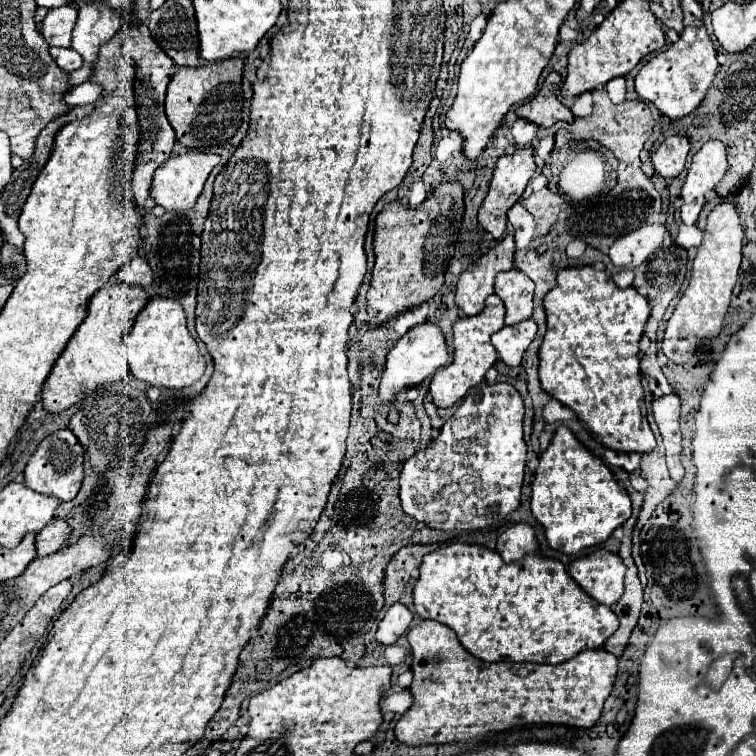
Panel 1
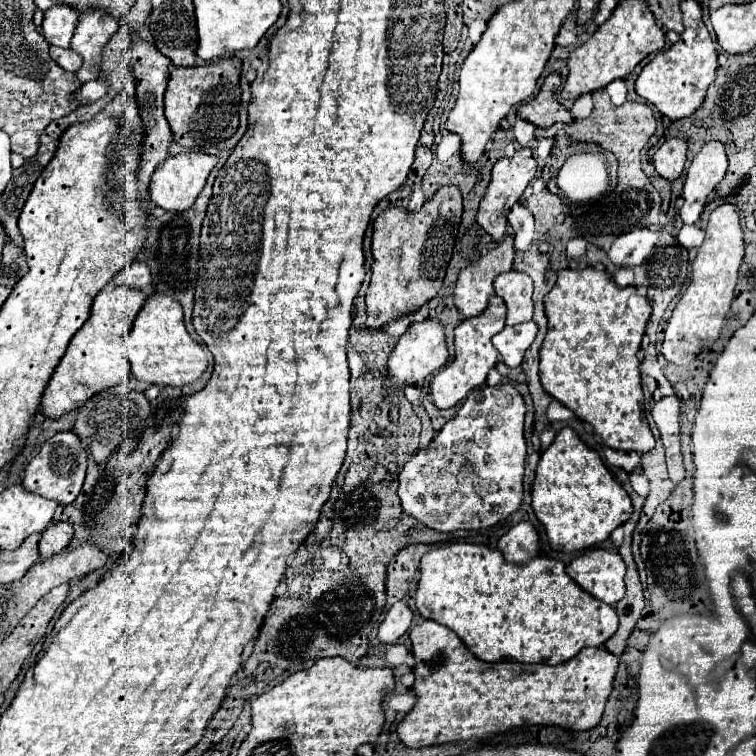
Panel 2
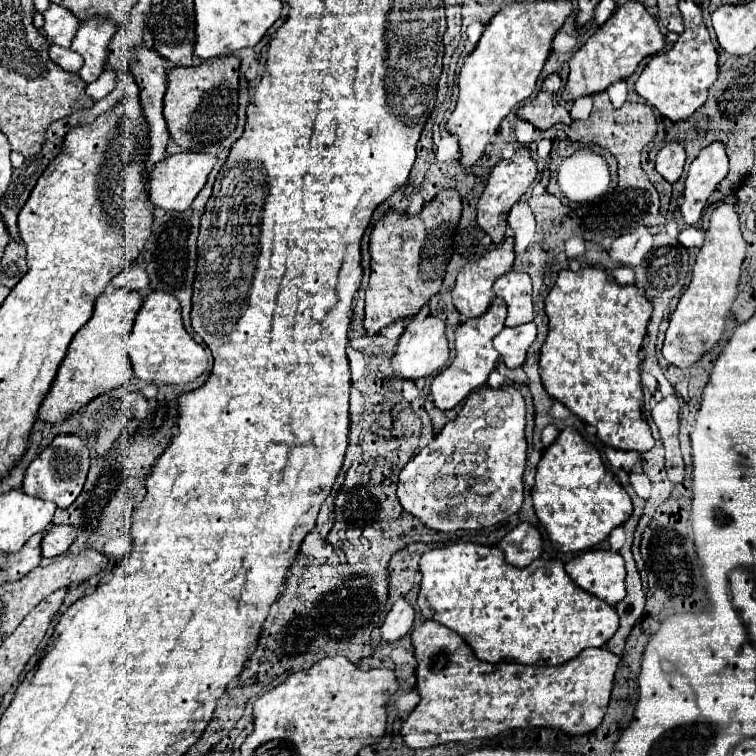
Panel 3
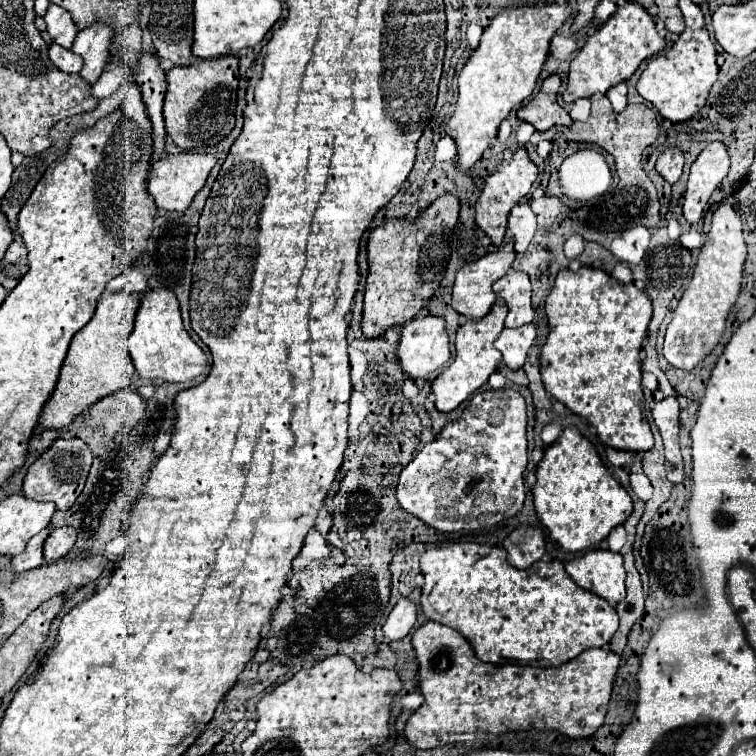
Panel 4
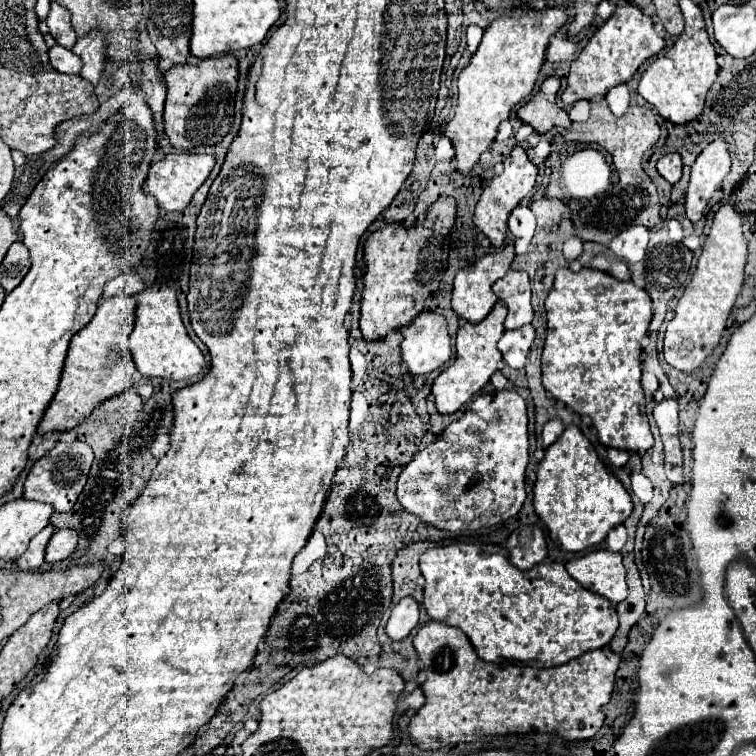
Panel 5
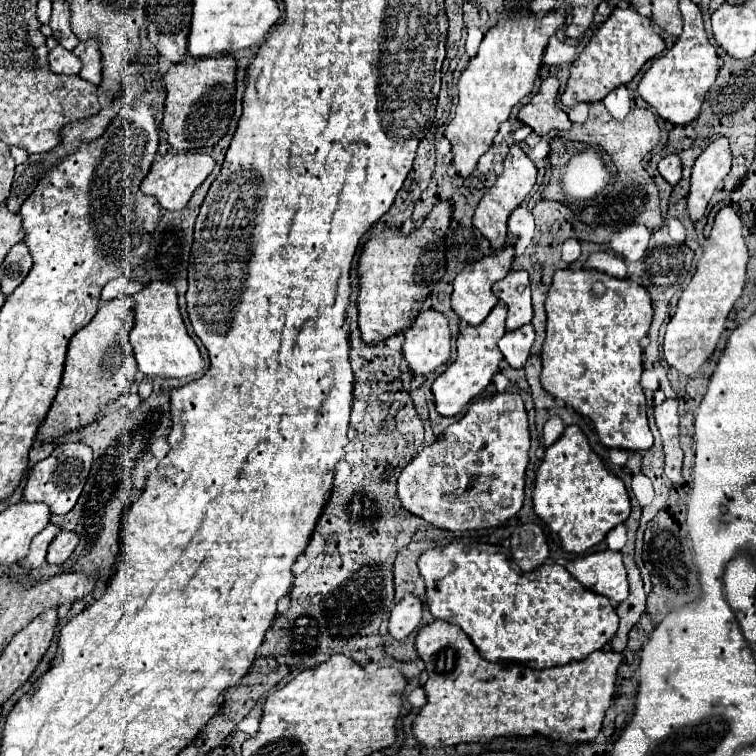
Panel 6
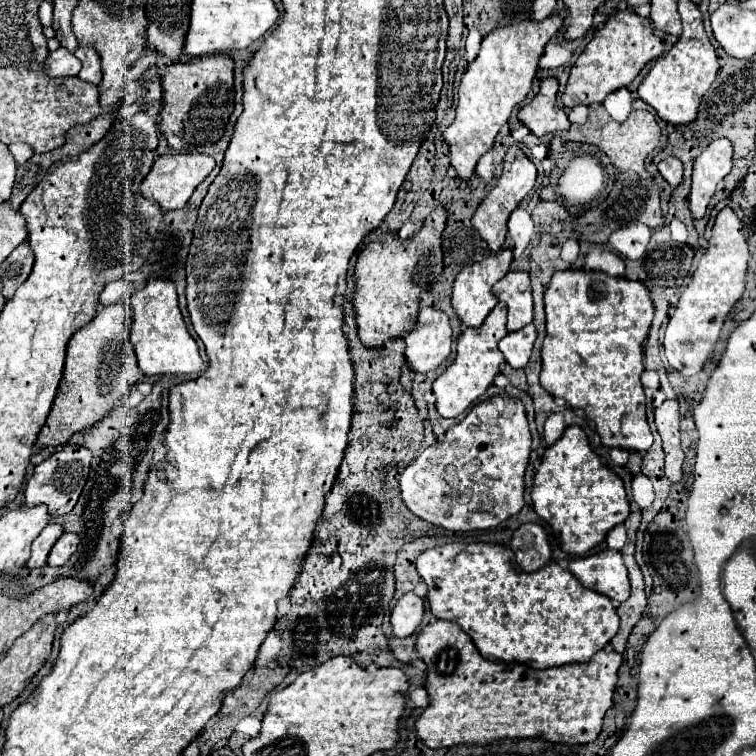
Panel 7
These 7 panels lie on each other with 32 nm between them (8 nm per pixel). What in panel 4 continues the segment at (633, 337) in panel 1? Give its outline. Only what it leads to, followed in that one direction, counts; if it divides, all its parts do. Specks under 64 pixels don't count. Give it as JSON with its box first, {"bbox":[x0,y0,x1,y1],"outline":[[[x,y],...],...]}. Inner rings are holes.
{"bbox":[542,266,654,452],"outline":[[[582,266],[578,272],[560,270],[546,298],[548,338],[542,346],[542,382],[546,392],[566,404],[574,414],[590,420],[598,430],[598,438],[618,450],[646,452],[654,446],[650,424],[644,416],[644,394],[640,386],[640,348],[652,318],[652,302],[648,294],[634,284],[622,284],[600,268]]]}

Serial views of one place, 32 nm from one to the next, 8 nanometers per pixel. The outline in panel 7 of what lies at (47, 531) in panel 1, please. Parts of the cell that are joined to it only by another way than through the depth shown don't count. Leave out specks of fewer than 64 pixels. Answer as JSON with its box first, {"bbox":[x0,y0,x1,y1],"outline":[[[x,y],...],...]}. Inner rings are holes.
{"bbox":[48,532,80,566],"outline":[[[66,532],[66,534],[54,544],[54,550],[50,552],[50,558],[48,558],[48,566],[62,566],[62,564],[66,564],[68,558],[76,552],[78,542],[80,542],[80,538],[78,538],[76,534]]]}

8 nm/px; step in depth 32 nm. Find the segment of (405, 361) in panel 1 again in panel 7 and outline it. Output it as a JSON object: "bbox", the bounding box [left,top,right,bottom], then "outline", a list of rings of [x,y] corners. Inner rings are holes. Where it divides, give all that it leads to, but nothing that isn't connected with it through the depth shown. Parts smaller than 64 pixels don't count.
{"bbox":[406,306,452,372],"outline":[[[428,306],[420,308],[418,326],[406,334],[406,360],[414,372],[430,372],[450,356],[452,328],[448,314]]]}

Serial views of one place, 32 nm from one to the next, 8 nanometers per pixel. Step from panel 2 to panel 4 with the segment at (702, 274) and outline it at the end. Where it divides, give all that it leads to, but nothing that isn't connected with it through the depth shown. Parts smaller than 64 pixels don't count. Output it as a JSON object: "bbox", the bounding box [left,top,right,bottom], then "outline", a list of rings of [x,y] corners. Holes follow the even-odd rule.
{"bbox":[662,204,746,370],"outline":[[[720,204],[712,216],[712,228],[706,234],[706,242],[694,266],[694,276],[688,288],[684,290],[674,310],[672,322],[668,324],[666,330],[662,354],[670,366],[680,370],[692,370],[720,342],[730,308],[740,294],[744,262],[746,262],[746,242],[742,238],[740,216],[730,204]]]}

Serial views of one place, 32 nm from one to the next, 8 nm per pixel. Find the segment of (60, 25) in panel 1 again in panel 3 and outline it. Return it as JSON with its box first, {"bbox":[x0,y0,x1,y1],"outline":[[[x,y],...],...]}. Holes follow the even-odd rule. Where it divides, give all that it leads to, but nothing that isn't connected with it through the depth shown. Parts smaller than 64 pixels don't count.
{"bbox":[44,6,78,48],"outline":[[[50,6],[44,12],[44,32],[48,34],[50,44],[58,44],[62,48],[70,48],[72,38],[78,30],[78,20],[62,6]]]}

